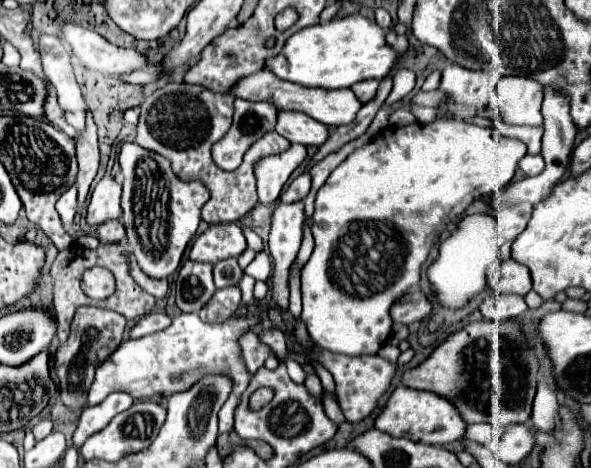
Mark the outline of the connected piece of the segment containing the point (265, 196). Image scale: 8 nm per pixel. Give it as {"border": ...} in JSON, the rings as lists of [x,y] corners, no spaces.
{"border":[[[290,145],[286,151],[278,155],[266,155],[254,163],[254,175],[258,185],[260,203],[270,205],[276,203],[280,197],[282,187],[286,185],[288,177],[302,165],[306,159],[306,145]]]}

